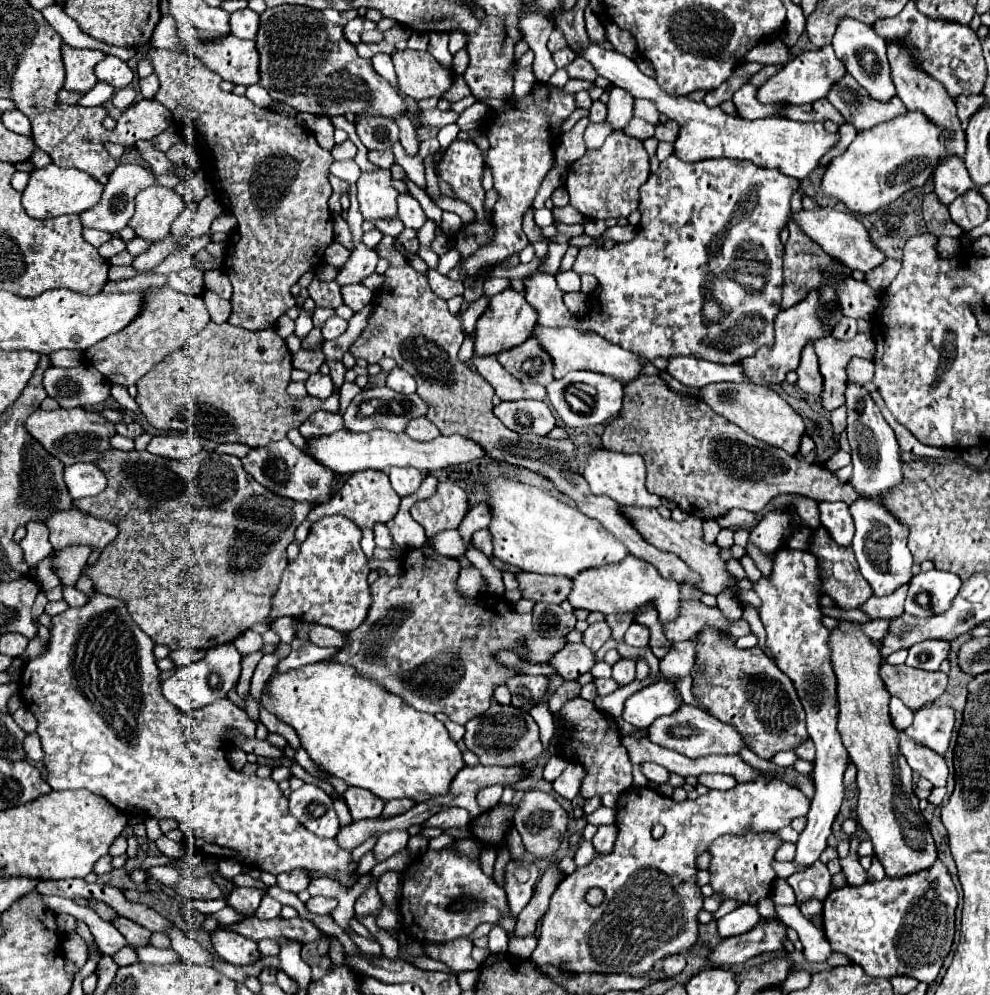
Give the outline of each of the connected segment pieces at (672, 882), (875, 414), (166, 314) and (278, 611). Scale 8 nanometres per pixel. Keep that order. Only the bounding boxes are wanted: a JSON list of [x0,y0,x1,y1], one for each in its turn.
[[531,779,809,975],[845,381,913,597],[85,287,209,385],[251,515,371,633]]

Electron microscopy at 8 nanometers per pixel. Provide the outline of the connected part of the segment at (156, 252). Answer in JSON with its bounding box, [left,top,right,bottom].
[133,237,175,271]

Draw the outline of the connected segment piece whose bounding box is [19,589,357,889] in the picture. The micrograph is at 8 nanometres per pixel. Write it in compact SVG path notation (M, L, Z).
M93 589L93 595L89 597L89 601L83 607L69 607L67 611L63 611L61 615L53 617L53 627L51 627L51 641L45 649L45 653L33 661L29 661L23 669L23 677L19 681L19 697L23 699L23 705L37 717L39 727L37 733L41 737L41 745L45 751L45 769L47 769L47 783L61 791L61 789L87 789L99 797L105 797L111 805L115 805L119 811L127 813L127 815L151 815L157 819L175 819L179 823L179 829L183 831L185 839L197 847L201 853L211 855L211 857L223 857L223 859L233 859L233 861L243 861L243 865L247 867L255 867L273 875L279 875L283 871L291 871L291 869L311 869L311 871L321 871L323 875L335 879L339 885L351 889L357 883L355 871L357 871L357 863L351 859L351 853L345 853L335 839L319 839L313 837L313 833L309 833L307 829L301 829L301 823L289 815L289 803L287 797L281 793L279 785L273 779L261 779L257 775L245 775L239 771L233 771L227 757L225 757L225 743L233 741L235 735L243 735L247 739L255 737L255 729L257 725L245 715L243 709L237 709L229 699L221 699L215 701L213 705L207 705L203 709L199 709L197 713L181 713L181 709L173 707L169 701L165 701L165 695L161 693L161 671L155 665L155 657L153 657L153 639L149 639L139 625L131 619L125 601L109 597L99 593L97 589Z

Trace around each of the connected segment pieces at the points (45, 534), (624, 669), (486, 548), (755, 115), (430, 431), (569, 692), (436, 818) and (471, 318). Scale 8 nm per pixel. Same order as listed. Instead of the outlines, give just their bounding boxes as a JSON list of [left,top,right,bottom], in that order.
[[21,521,53,565],[613,657,635,685],[473,529,493,557],[733,85,783,119],[405,417,439,441],[549,681,581,715],[423,807,469,829],[461,299,487,337]]

